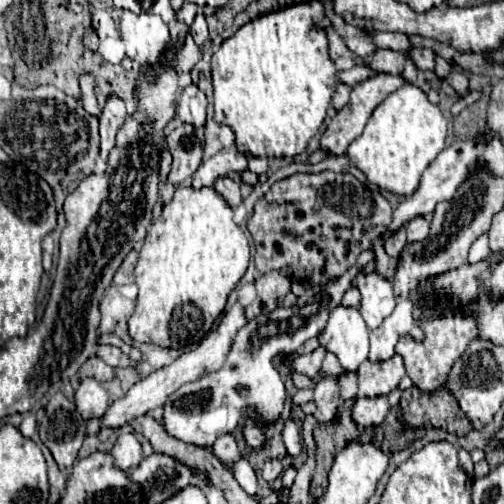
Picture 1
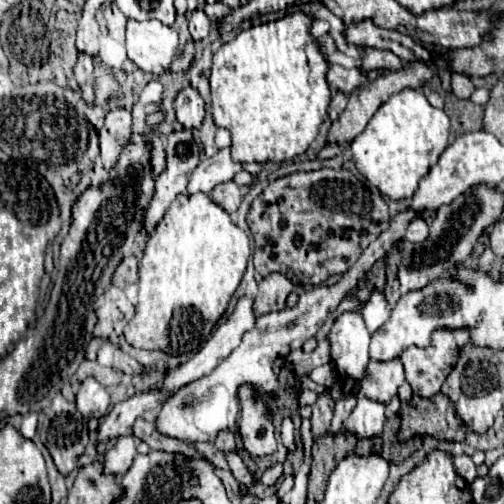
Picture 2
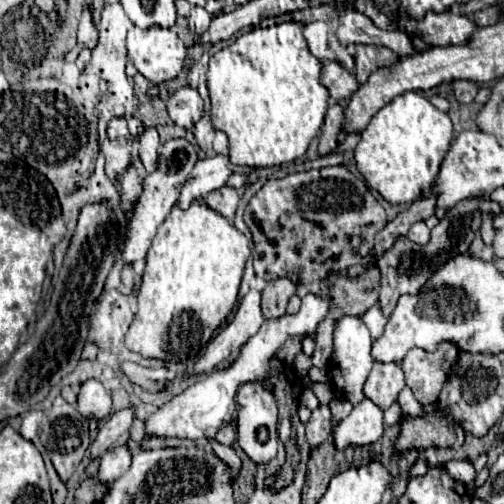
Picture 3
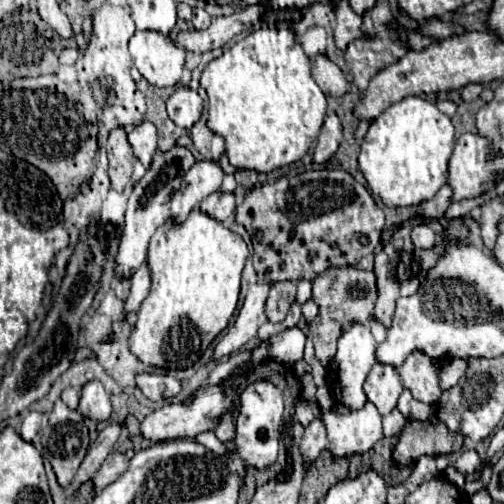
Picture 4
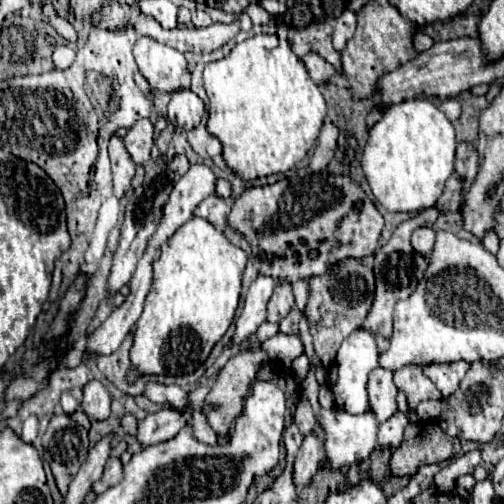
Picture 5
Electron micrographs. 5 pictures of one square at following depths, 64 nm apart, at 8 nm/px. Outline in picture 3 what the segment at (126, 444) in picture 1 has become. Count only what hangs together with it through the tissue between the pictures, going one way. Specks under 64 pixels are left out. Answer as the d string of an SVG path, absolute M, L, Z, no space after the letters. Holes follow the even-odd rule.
M116 446L112 450L108 450L102 460L100 460L100 468L98 468L98 480L106 486L112 484L116 478L120 478L126 470L130 468L130 452L126 446Z

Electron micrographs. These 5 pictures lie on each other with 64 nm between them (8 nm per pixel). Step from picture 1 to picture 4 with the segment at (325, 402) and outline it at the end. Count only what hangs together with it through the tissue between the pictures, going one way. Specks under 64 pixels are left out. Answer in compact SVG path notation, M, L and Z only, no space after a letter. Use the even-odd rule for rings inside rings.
M314 420L310 422L310 426L306 426L306 432L304 432L304 438L300 442L300 454L302 454L302 460L304 460L304 468L312 468L316 458L320 456L320 452L326 448L328 440L326 440L326 430L324 430L324 424L322 420Z

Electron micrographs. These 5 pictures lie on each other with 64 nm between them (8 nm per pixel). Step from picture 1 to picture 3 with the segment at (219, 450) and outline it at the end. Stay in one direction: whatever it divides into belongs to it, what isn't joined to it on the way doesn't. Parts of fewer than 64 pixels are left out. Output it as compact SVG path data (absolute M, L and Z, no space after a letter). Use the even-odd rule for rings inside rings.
M226 424L224 428L220 428L220 432L214 436L220 444L226 444L226 446L230 446L234 440L236 440L236 428L234 428L234 424Z

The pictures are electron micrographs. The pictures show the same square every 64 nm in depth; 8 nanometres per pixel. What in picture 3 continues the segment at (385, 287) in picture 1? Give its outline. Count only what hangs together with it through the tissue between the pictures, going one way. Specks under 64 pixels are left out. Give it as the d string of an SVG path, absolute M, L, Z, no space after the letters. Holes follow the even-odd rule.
M376 304L374 308L370 308L370 310L362 316L362 320L366 322L366 326L368 326L368 330L370 330L370 334L372 334L374 340L378 340L378 338L384 334L384 326L386 326L388 320L382 316L378 304Z

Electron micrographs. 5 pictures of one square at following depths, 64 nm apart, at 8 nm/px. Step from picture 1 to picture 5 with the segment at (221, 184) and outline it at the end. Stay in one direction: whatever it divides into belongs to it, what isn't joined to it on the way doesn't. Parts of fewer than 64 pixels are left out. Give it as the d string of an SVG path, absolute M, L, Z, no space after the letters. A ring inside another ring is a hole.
M212 194L212 196L208 196L200 202L200 206L194 210L194 216L200 216L200 218L208 220L219 231L224 232L228 226L226 222L228 212L230 212L230 204L222 198L218 198L216 194Z

